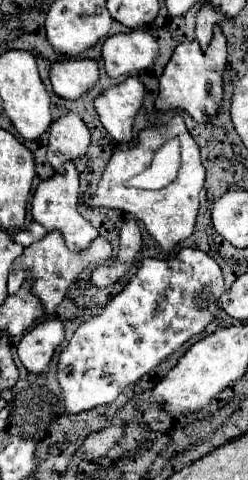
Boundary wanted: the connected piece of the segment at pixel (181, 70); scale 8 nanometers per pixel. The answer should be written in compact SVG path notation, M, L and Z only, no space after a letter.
M219 26L213 28L213 40L205 52L201 52L197 40L179 44L159 80L159 96L155 102L157 110L183 110L197 124L211 122L223 104L225 64L227 64L227 44Z

